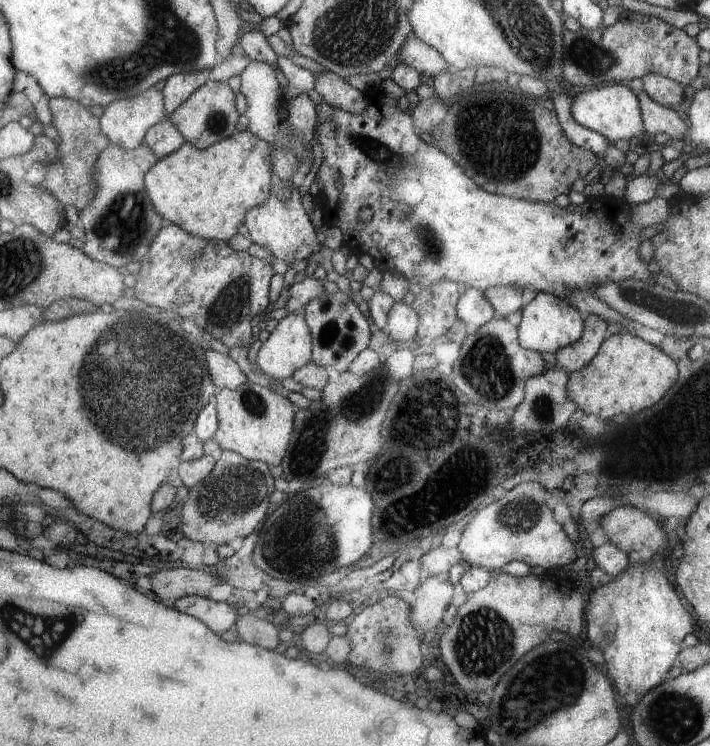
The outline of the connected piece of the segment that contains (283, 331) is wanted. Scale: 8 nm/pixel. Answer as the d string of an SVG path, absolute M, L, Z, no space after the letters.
M304 308L289 312L285 318L277 322L277 326L271 331L267 340L257 350L255 362L261 370L260 373L267 374L279 382L285 378L290 378L295 370L312 361L312 340L312 332L309 329Z

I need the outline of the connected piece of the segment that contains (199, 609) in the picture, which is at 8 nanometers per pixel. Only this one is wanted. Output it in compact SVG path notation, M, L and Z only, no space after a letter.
M196 595L183 596L175 601L174 608L185 615L201 620L213 633L221 635L236 623L236 607Z

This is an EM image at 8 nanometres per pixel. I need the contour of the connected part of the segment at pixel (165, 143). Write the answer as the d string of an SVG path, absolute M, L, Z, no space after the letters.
M167 118L158 124L153 124L153 127L149 128L148 135L145 136L145 144L156 154L157 158L177 151L177 148L180 148L184 142L180 130Z

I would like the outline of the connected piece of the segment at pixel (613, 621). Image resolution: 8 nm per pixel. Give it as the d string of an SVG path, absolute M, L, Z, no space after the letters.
M637 563L608 584L594 588L585 604L585 634L595 650L603 650L609 678L629 703L657 687L679 654L681 640L691 633L693 618L669 588L659 564Z

